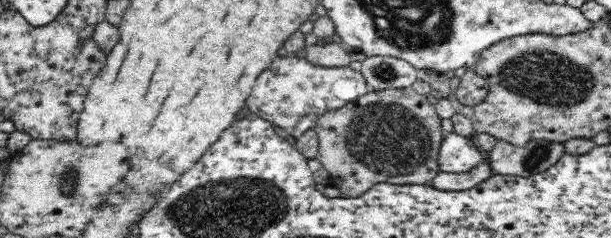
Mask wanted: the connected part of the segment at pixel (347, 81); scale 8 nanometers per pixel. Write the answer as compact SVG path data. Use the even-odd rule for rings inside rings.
M291 53L277 57L259 74L255 83L257 85L245 105L255 115L287 131L291 140L298 139L308 129L314 129L323 114L354 102L369 91L361 71L354 71L350 66L321 67Z

